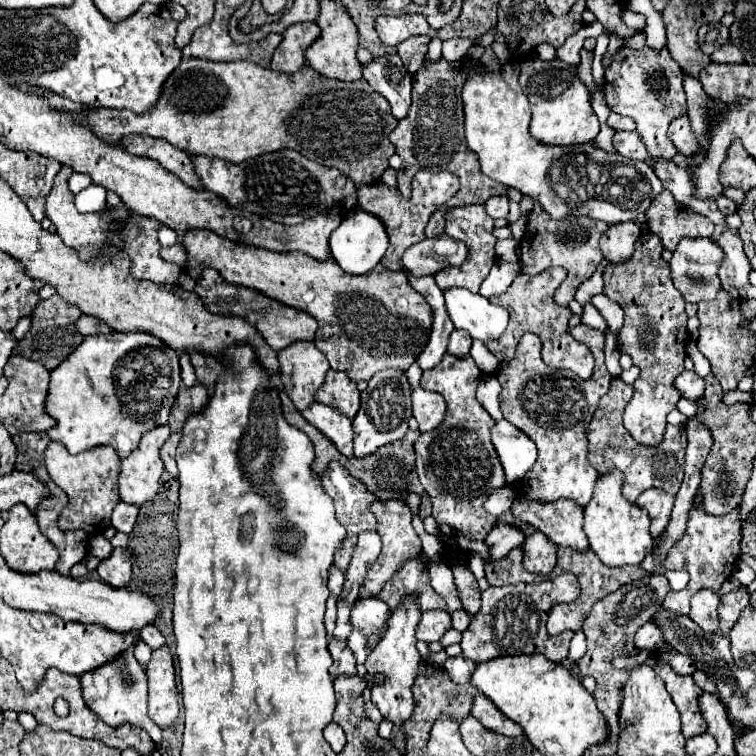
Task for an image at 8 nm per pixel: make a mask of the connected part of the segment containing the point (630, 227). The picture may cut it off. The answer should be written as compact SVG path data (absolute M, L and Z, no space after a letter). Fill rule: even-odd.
M632 221L612 225L600 239L600 249L602 249L604 259L610 265L630 261L630 257L634 253L634 243L640 237L640 233L642 233L642 229Z

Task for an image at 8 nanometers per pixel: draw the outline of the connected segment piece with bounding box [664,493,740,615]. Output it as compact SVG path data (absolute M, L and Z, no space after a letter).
M700 493L694 497L694 505L688 513L688 523L686 523L686 533L682 535L682 541L670 549L670 555L666 555L664 567L666 569L684 569L690 573L690 583L686 585L684 591L670 591L664 599L664 607L688 615L690 611L690 597L700 591L700 589L712 589L720 591L722 583L734 573L734 565L740 555L740 507L734 507L728 515L722 517L712 517L702 509Z

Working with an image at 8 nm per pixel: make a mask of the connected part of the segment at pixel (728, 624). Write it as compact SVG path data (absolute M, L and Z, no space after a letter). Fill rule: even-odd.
M740 587L732 593L722 595L720 599L720 607L718 607L718 615L720 615L720 633L728 635L730 629L734 627L734 623L738 621L742 609L748 605L748 593L746 587Z

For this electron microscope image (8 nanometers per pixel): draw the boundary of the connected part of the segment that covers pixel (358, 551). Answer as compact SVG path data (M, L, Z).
M366 531L358 535L358 543L352 553L352 561L346 569L346 581L342 587L342 593L338 597L338 621L334 629L334 637L340 641L346 641L352 625L350 625L350 609L354 601L358 599L358 589L368 573L368 569L374 565L378 553L380 553L380 537L376 531Z

